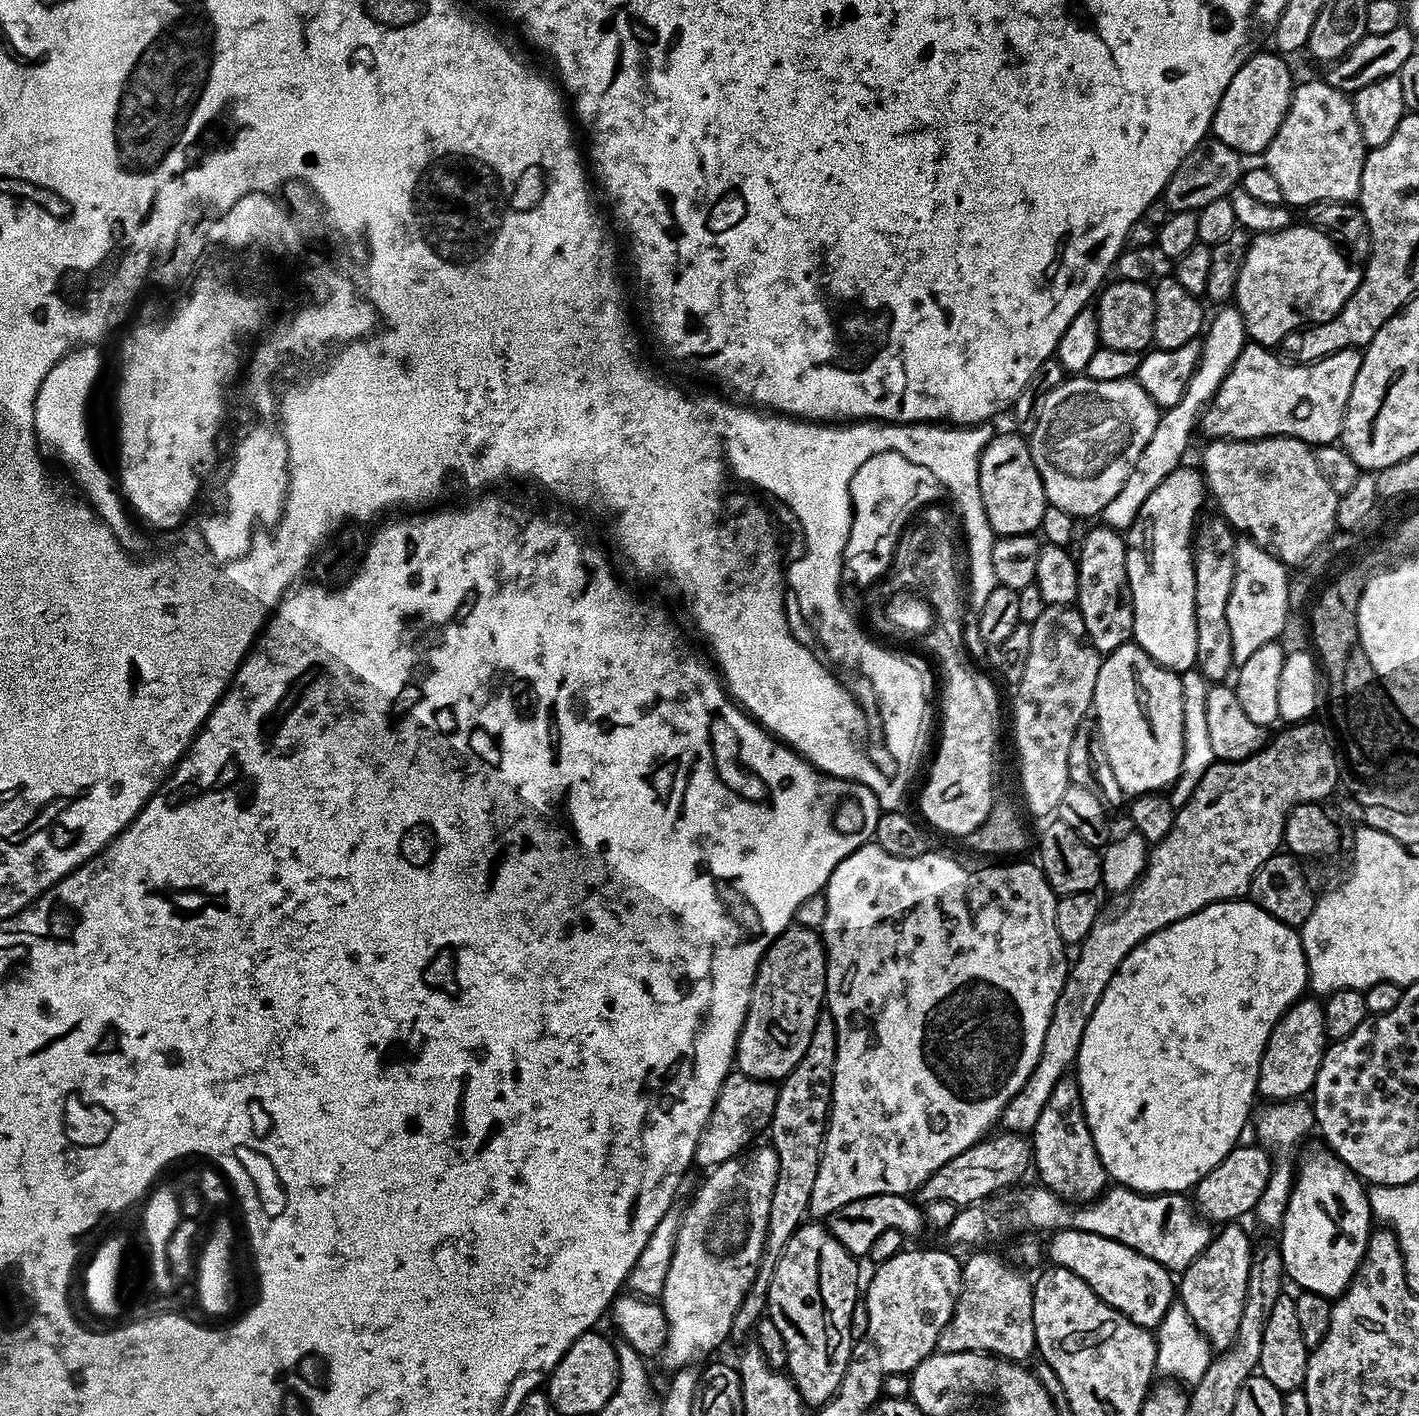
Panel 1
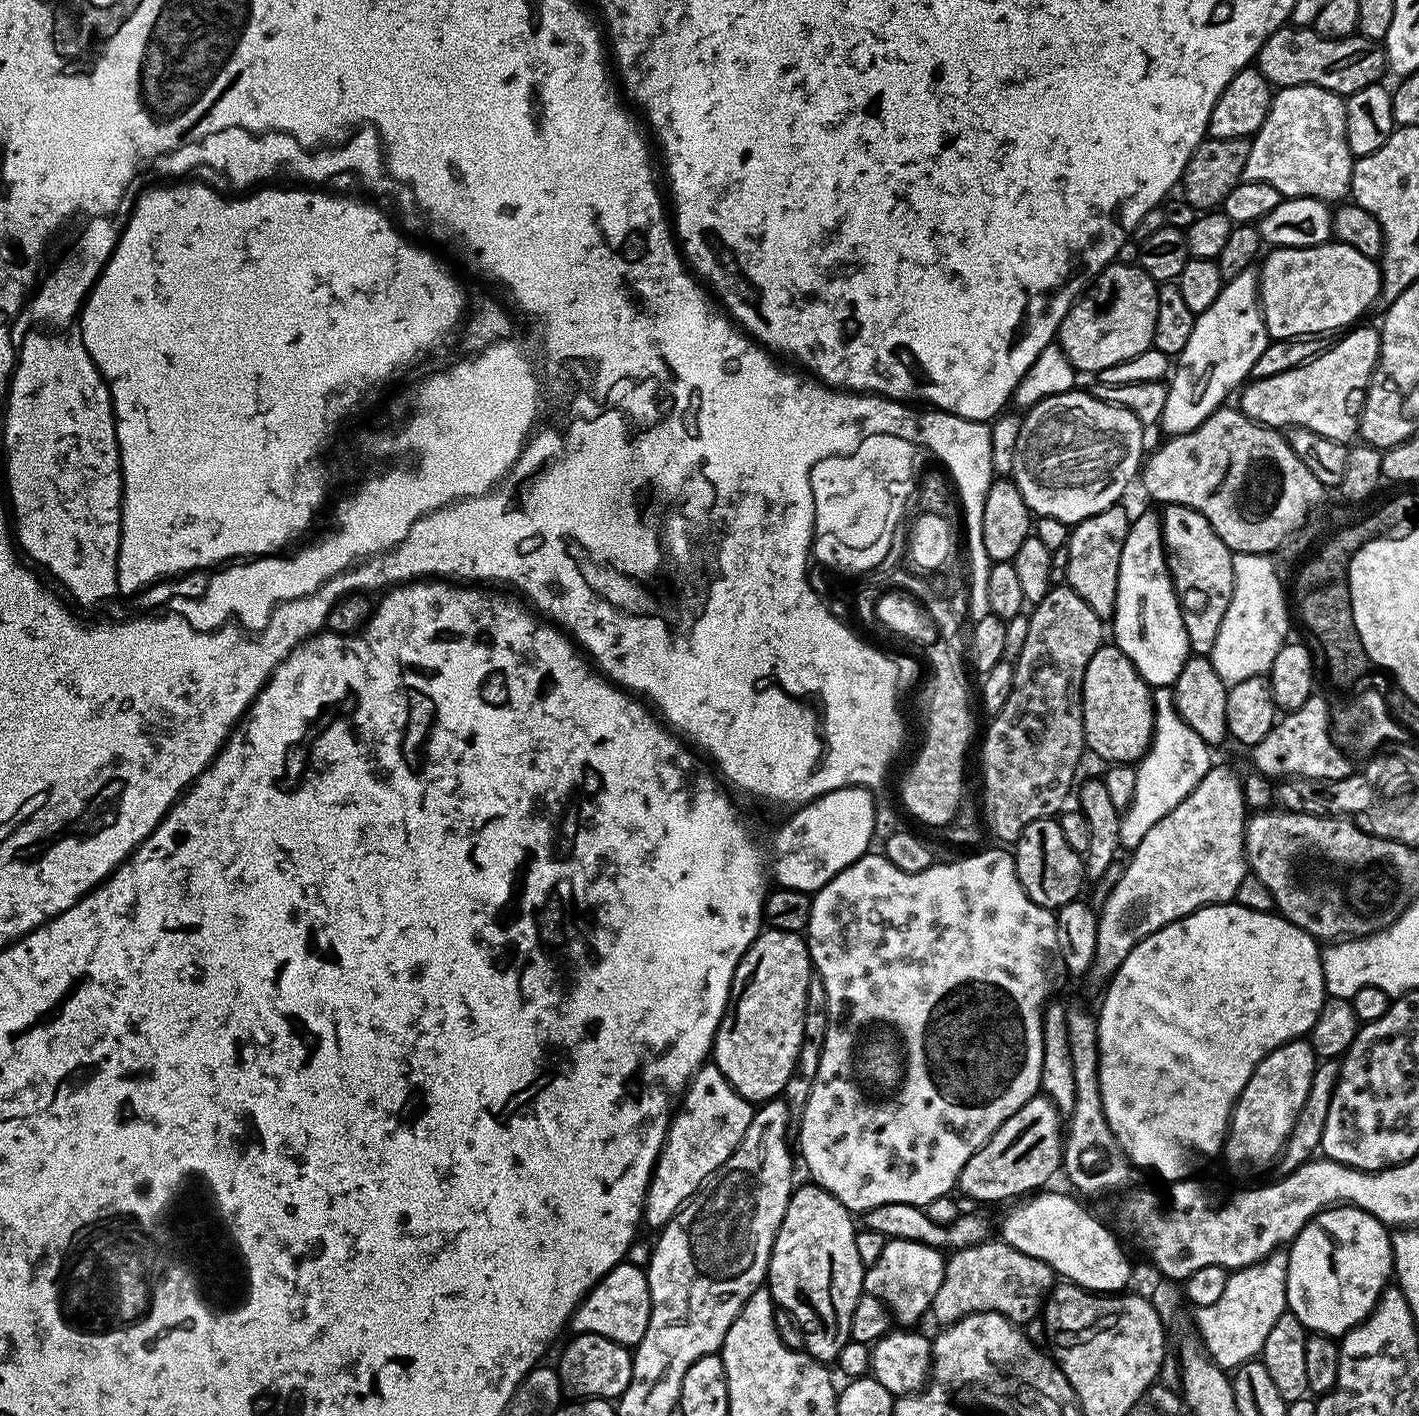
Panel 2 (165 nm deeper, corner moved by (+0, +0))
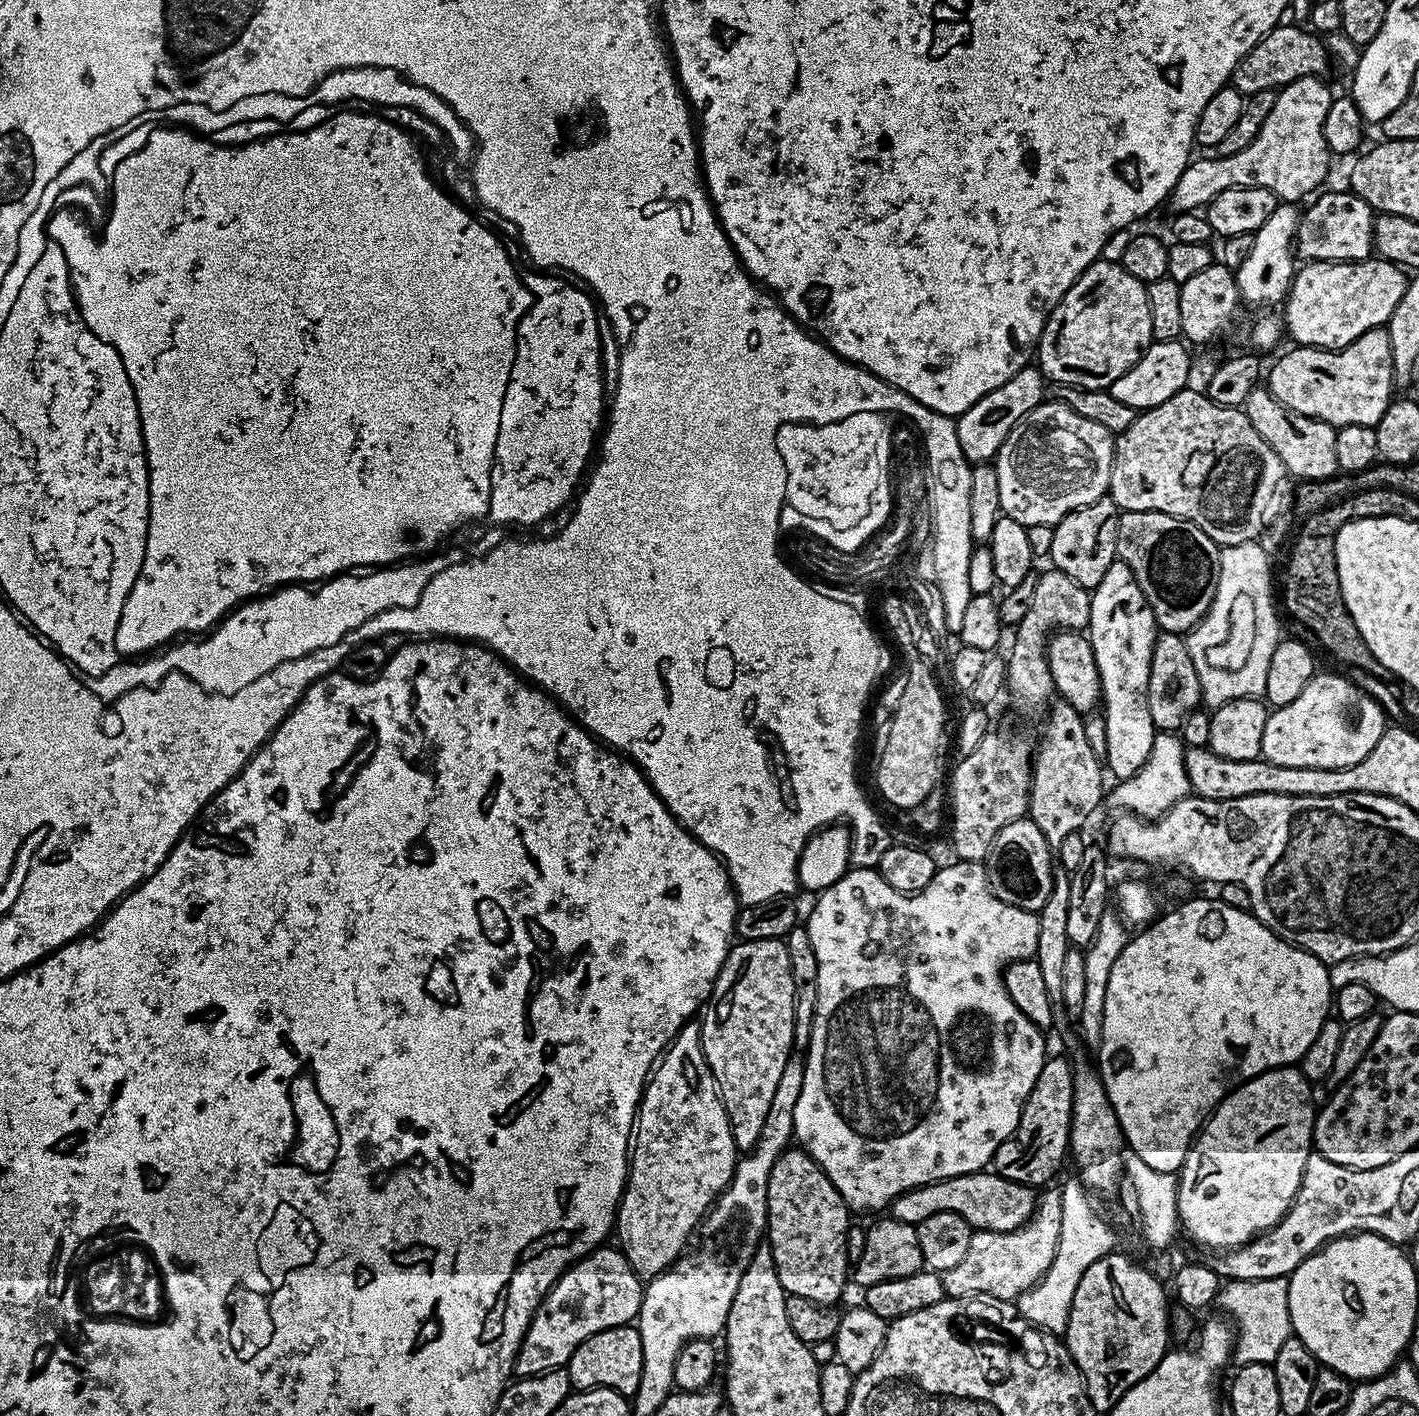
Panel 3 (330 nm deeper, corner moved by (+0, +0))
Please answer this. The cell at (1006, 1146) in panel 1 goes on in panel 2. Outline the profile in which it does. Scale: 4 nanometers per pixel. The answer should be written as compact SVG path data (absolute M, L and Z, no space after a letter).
M1037 1094L1029 1098L1014 1114L1010 1114L1010 1118L1006 1118L1006 1122L1002 1122L1002 1126L998 1126L998 1130L994 1130L991 1138L970 1158L970 1162L962 1166L958 1181L959 1191L964 1191L972 1200L985 1200L988 1204L995 1200L1008 1200L1011 1196L1027 1197L1043 1189L1047 1185L1044 1183L1055 1172L1061 1171L1063 1154L1061 1114L1052 1100L1043 1094Z

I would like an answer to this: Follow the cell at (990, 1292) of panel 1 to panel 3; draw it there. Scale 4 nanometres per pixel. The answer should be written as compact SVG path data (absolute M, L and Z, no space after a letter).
M1051 1188L1044 1190L1049 1192L1039 1193L1036 1211L1022 1227L1009 1232L973 1231L962 1262L954 1270L943 1273L945 1297L978 1296L1015 1302L1044 1277L1058 1250L1062 1222L1061 1189Z

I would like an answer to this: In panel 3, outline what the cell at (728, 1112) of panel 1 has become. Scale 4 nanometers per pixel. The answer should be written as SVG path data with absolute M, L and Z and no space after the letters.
M699 1023L684 1024L672 1043L672 1052L668 1052L664 1068L660 1068L656 1080L652 1080L648 1100L644 1100L644 1112L640 1112L640 1144L636 1144L636 1157L630 1161L628 1183L620 1196L614 1225L614 1236L620 1239L620 1251L641 1278L657 1276L680 1259L704 1213L716 1203L716 1197L731 1182L738 1159L738 1149L730 1134L730 1122L720 1100L720 1090L700 1045Z

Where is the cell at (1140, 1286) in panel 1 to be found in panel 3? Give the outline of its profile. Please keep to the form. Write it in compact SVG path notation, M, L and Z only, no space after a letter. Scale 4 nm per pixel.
M981 1170L933 1184L923 1184L921 1188L911 1188L892 1201L890 1216L894 1220L917 1225L930 1218L930 1214L957 1212L962 1218L966 1218L973 1229L1009 1232L1022 1227L1032 1217L1037 1203L1037 1193L1029 1185L997 1176L992 1170Z

